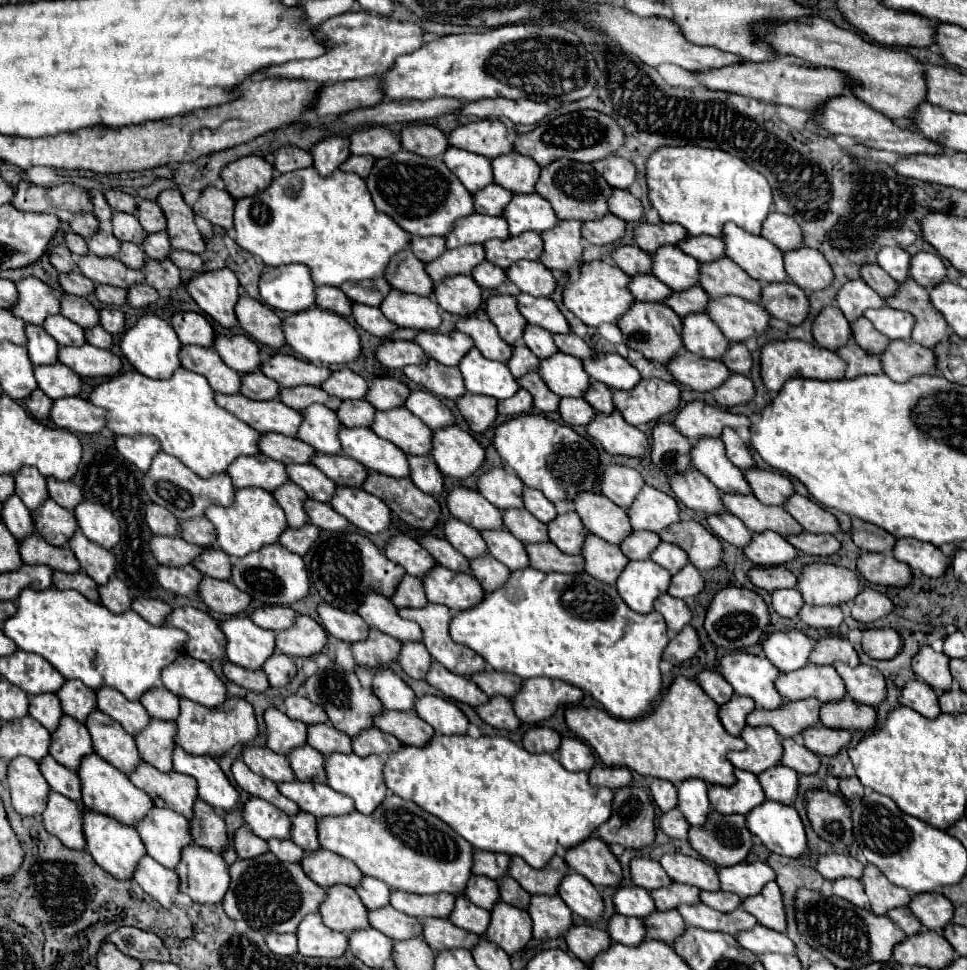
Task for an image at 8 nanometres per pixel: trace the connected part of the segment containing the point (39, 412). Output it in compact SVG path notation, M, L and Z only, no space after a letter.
M35 390L33 396L25 402L25 406L27 406L27 410L29 410L37 420L49 420L53 400L51 400L49 396L45 396L45 392Z

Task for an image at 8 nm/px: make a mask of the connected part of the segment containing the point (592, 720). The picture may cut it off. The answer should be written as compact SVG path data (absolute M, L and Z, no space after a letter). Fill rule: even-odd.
M677 676L659 706L645 718L619 720L603 710L581 706L567 708L565 722L597 752L605 766L625 766L641 776L669 780L675 786L689 778L727 788L733 786L737 780L735 766L727 760L727 754L731 750L745 750L741 738L733 738L725 732L719 720L719 704L713 704L701 686L687 676Z

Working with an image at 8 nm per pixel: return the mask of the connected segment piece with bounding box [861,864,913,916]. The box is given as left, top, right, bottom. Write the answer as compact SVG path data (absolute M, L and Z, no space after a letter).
M871 864L865 866L861 882L869 896L871 910L879 916L885 916L893 908L909 906L909 902L913 898L905 888L897 888L895 884L889 884L889 880L885 880L883 872L879 868L873 868Z

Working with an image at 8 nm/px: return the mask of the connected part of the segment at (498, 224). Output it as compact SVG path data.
M475 212L471 216L457 220L453 232L445 240L447 240L447 248L453 250L467 244L483 244L493 238L507 240L509 236L511 234L509 234L509 226L505 218Z

